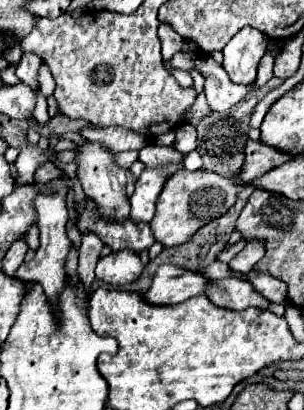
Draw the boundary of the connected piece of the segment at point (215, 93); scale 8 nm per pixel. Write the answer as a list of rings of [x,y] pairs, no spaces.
[[[196,56],[194,68],[204,76],[204,92],[212,112],[224,112],[246,98],[248,86],[236,86],[212,56]]]

